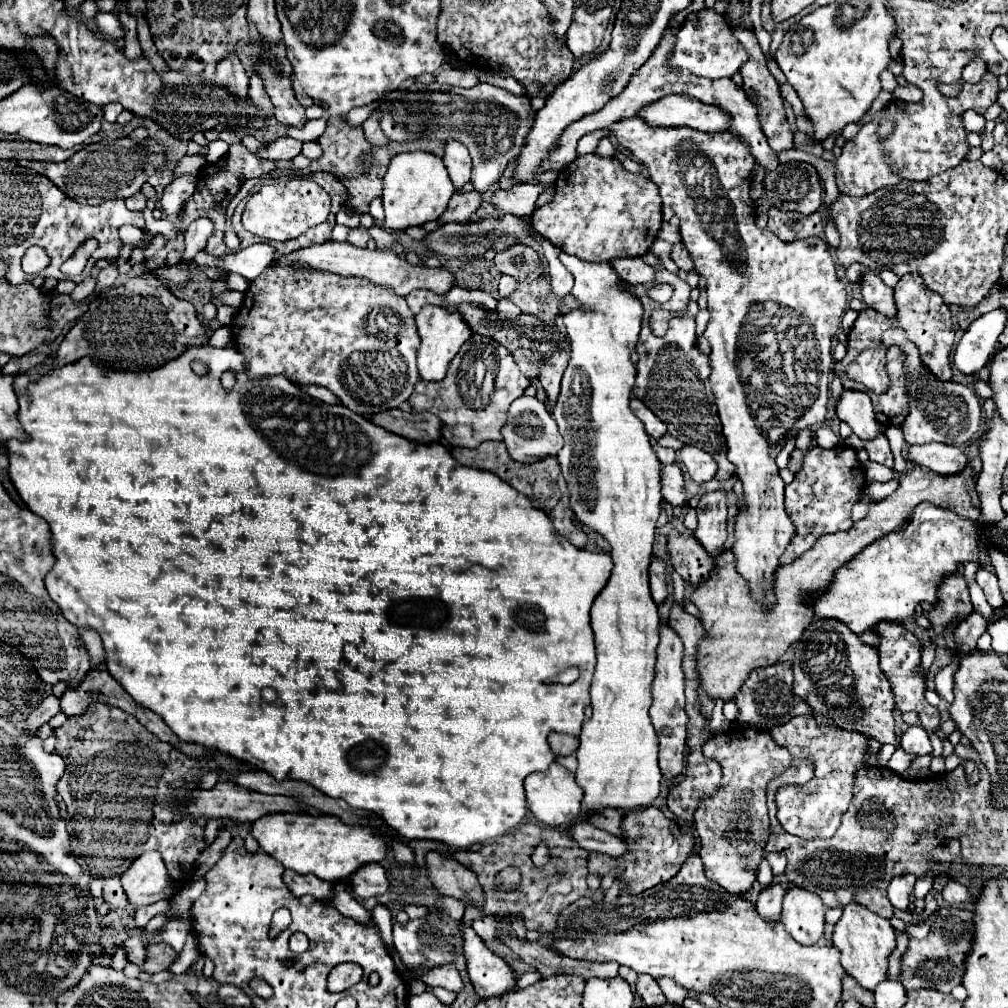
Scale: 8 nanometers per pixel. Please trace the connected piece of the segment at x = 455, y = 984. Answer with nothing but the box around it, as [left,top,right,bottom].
[424,965,464,995]

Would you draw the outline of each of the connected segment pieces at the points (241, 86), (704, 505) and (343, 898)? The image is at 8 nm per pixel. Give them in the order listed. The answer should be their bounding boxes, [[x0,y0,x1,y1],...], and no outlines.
[[214,53,249,99],[694,491,726,561],[332,881,372,921]]

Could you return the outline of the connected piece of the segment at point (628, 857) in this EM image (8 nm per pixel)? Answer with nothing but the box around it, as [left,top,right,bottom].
[588,807,696,893]

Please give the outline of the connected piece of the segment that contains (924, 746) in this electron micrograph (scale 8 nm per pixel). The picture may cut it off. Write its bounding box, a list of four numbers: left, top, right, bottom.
[900,725,932,755]

